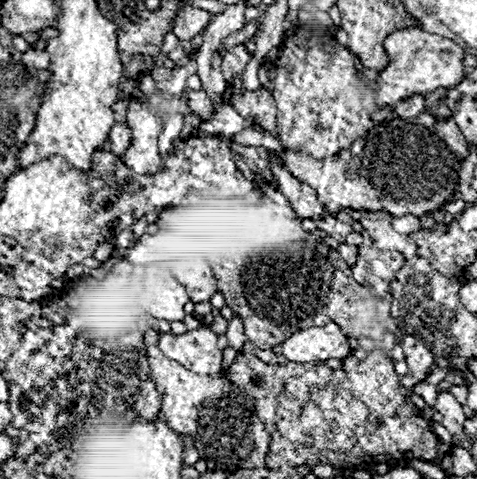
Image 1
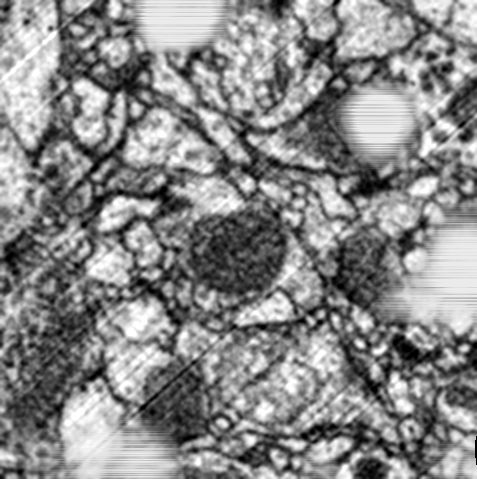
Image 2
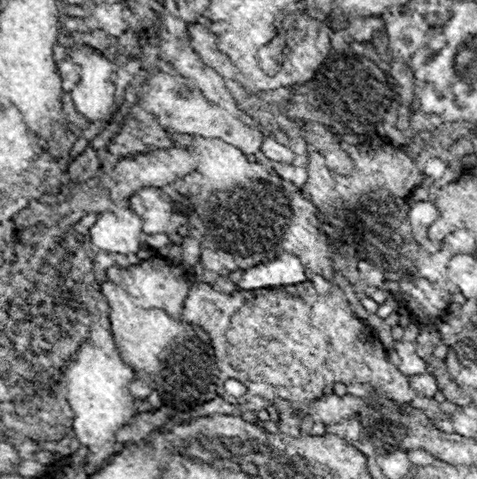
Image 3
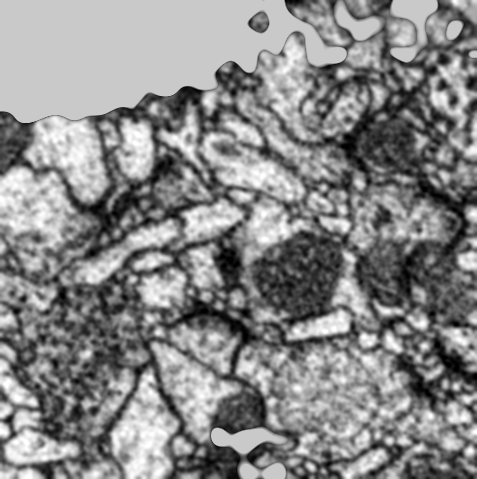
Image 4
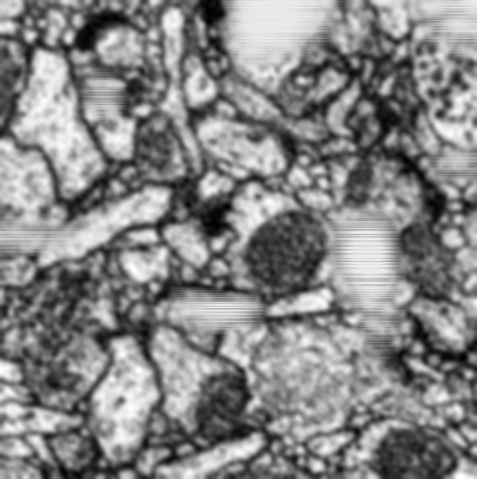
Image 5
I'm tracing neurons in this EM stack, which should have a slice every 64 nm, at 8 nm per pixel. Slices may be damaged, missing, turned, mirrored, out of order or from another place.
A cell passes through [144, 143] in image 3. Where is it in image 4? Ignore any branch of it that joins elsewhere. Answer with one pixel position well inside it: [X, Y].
[178, 186]

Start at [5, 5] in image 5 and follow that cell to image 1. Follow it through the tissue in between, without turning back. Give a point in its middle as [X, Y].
[29, 8]

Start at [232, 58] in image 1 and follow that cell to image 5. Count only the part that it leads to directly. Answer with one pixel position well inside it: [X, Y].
[200, 89]

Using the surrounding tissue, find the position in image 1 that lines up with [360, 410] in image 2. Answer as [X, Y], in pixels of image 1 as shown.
[414, 442]

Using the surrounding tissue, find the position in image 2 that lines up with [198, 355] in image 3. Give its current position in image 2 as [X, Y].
[188, 391]

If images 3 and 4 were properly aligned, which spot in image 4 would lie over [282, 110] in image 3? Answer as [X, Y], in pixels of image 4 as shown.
[324, 163]

